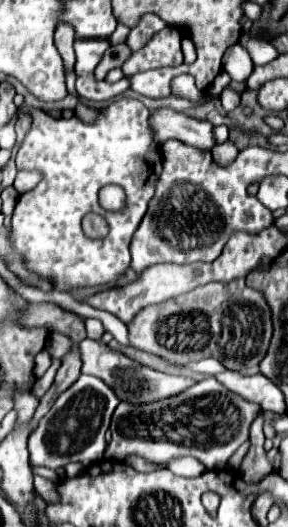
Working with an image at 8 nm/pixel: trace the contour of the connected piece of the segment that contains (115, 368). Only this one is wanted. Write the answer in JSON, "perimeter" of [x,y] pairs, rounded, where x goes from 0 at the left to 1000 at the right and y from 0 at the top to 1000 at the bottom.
{"perimeter":[[[295,643],[281,651],[281,677],[288,677],[281,708],[344,715],[365,731],[378,731],[399,742],[406,753],[420,753],[420,761],[448,761],[448,765],[524,765],[524,761],[552,761],[552,757],[587,757],[587,753],[622,750],[684,727],[663,715],[580,712],[580,708],[538,704],[524,696],[503,696],[503,693],[434,677],[427,670],[392,666],[385,658],[351,655],[344,647],[316,647],[316,643]]]}

